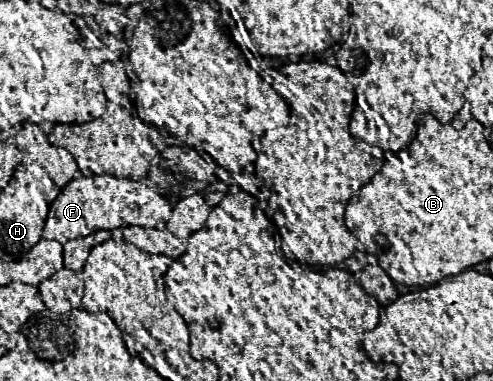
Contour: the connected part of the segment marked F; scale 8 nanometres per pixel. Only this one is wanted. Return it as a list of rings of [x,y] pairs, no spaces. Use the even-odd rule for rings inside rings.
[[[112,175],[78,177],[72,183],[68,183],[60,191],[60,195],[50,203],[48,215],[44,219],[42,237],[66,243],[70,239],[90,235],[98,229],[114,229],[114,227],[124,227],[124,225],[162,229],[166,227],[170,219],[170,211],[172,209],[168,201],[144,183],[118,179]]]

